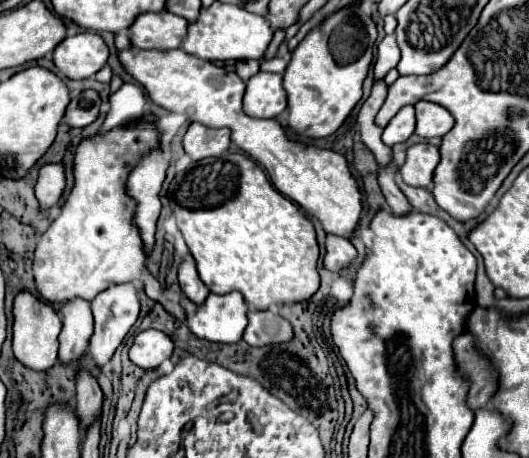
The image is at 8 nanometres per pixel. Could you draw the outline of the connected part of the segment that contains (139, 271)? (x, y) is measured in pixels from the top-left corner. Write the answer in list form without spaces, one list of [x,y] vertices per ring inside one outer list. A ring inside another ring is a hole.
[[[141,121],[137,125],[127,125],[125,129],[115,127],[107,133],[97,133],[85,137],[73,157],[73,177],[75,185],[61,207],[61,215],[51,223],[51,227],[41,235],[33,275],[41,297],[49,303],[63,303],[71,297],[81,297],[91,301],[103,289],[119,283],[143,285],[153,301],[165,305],[175,317],[183,319],[183,309],[165,297],[159,281],[147,269],[147,253],[139,237],[141,229],[135,225],[137,201],[129,199],[127,177],[139,163],[145,151],[159,145],[159,125],[153,121]]]

